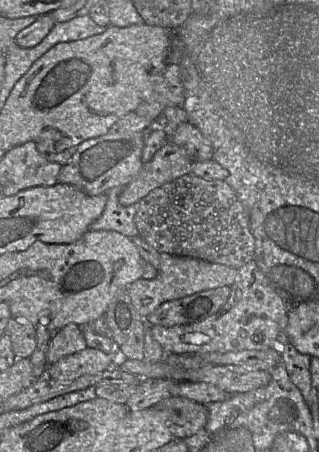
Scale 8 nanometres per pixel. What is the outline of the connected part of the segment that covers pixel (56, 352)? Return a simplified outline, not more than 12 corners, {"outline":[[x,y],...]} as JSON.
{"outline":[[68,324],[54,332],[47,366],[86,348],[82,327]]}

